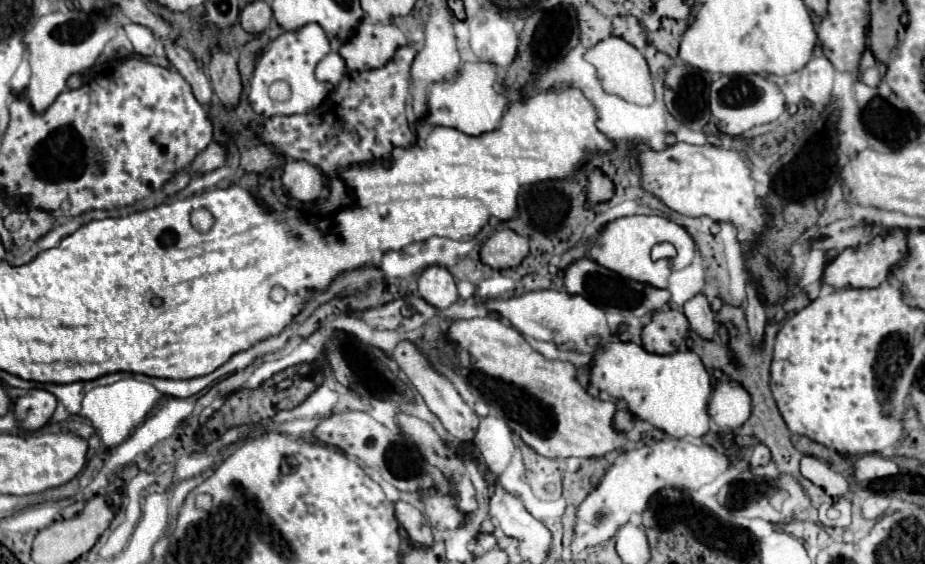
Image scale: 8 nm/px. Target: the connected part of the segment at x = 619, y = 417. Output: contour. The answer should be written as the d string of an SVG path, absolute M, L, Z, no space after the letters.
M628 409L616 411L616 415L614 415L614 429L618 433L628 433L632 429L632 425L634 425L634 417L630 415Z

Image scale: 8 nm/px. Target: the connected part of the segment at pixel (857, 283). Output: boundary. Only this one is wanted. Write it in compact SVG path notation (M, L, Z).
M892 229L886 235L872 237L866 245L860 249L844 249L838 253L832 261L828 261L822 269L824 283L836 287L836 289L870 289L878 287L880 283L890 279L890 271L894 265L898 265L906 255L906 235L902 229Z

